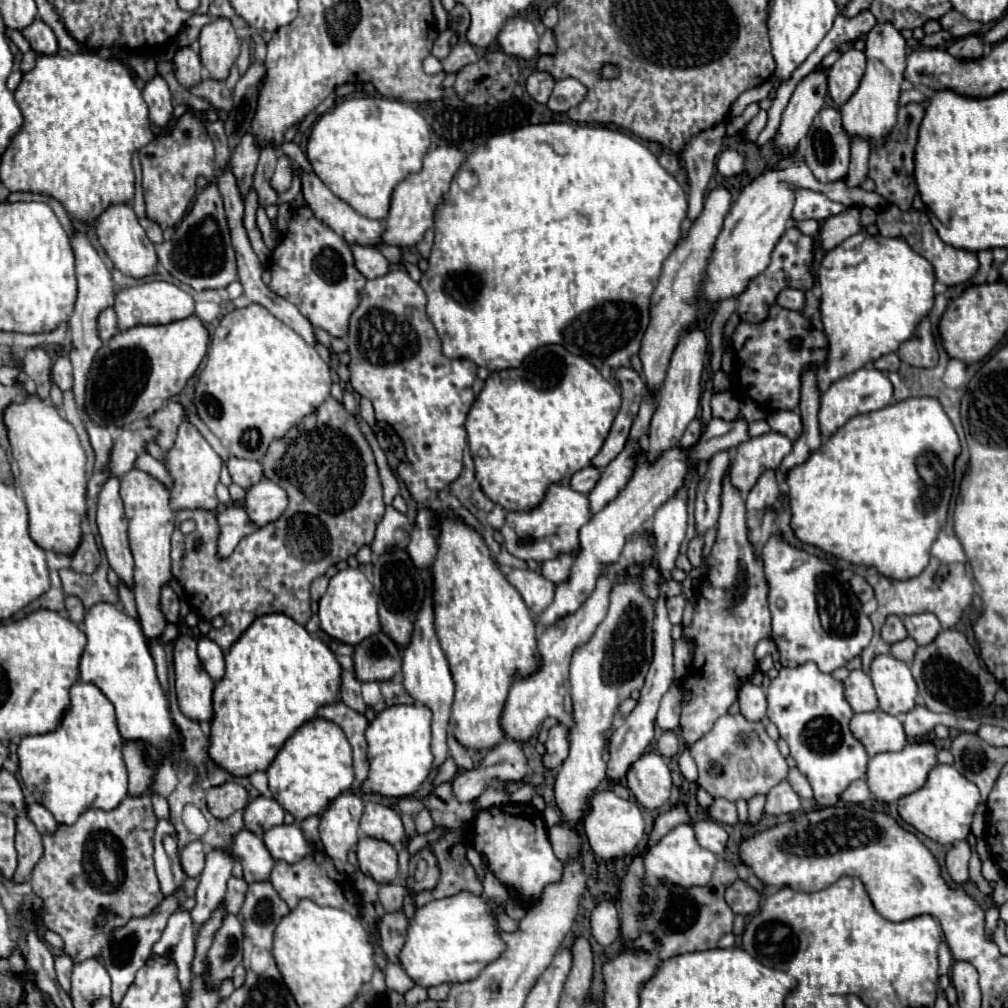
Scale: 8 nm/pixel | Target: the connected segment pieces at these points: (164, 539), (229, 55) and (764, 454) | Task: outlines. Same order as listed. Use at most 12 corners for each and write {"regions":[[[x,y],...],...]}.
{"regions":[[[150,473],[122,477],[136,609],[148,641],[168,621],[174,511]],[[226,17],[202,33],[202,63],[226,79],[240,41]],[[776,431],[740,443],[728,469],[742,495],[792,441]]]}

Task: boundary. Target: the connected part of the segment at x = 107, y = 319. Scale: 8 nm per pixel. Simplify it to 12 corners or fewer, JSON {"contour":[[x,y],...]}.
{"contour":[[112,307],[98,315],[98,333],[106,343],[116,333]]}

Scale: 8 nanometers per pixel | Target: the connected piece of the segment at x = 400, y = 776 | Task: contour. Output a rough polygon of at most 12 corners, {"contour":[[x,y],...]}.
{"contour":[[386,707],[366,729],[362,793],[406,797],[430,775],[430,709]]}

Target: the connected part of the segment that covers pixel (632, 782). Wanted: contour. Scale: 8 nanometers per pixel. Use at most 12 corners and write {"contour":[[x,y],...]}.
{"contour":[[660,753],[628,769],[628,789],[646,809],[670,799],[672,777]]}

